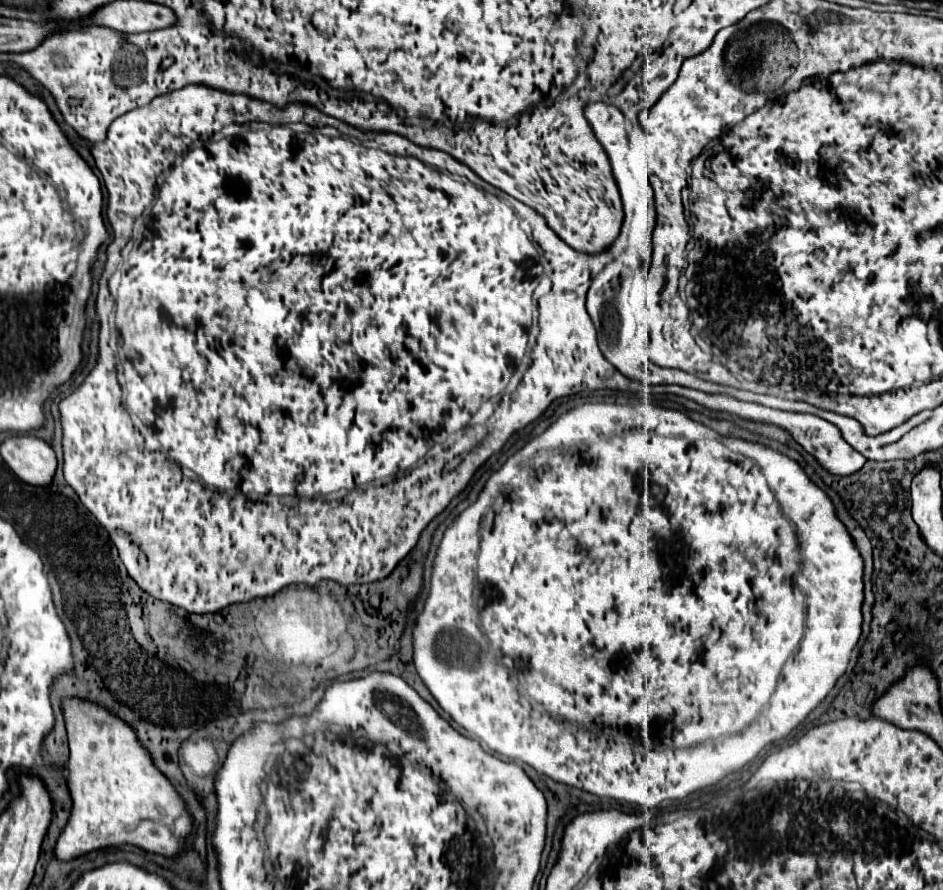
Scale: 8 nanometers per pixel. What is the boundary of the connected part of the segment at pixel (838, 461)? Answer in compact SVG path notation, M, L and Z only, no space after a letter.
M659 385L659 393L677 393L683 395L687 399L693 399L709 409L715 411L727 411L727 413L737 413L739 417L751 419L751 421L761 421L761 423L773 423L777 427L787 429L793 439L805 447L805 451L809 451L811 455L815 455L819 459L819 463L833 475L851 475L855 471L859 471L863 467L863 463L867 461L861 453L857 453L855 449L851 449L851 445L847 445L847 441L843 441L843 435L839 433L839 429L815 415L807 415L807 413L789 413L789 411L779 411L779 409L771 409L759 403L747 403L747 401L739 401L731 395L721 395L721 393L701 393L699 389L689 389L689 387L681 387L681 385Z

